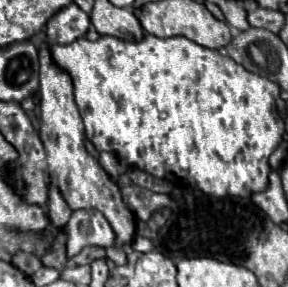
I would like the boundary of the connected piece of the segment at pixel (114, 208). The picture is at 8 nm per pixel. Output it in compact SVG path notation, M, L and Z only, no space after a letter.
M42 44L40 48L40 140L46 148L52 182L60 190L66 204L72 210L78 208L100 210L116 234L114 246L120 248L124 244L132 244L136 234L136 216L130 214L128 206L122 202L118 186L100 168L96 158L86 152L82 118L78 114L78 108L74 106L72 82L70 78L66 78L66 74L62 74L62 70L54 70L54 66L50 66L48 44Z

